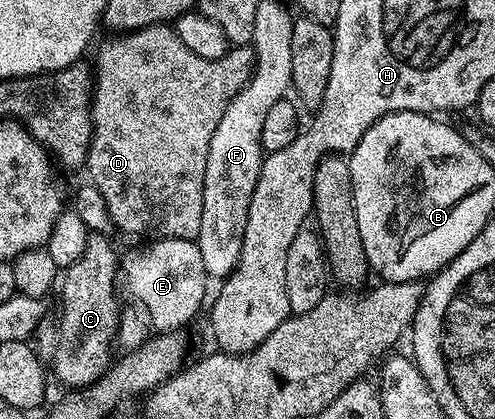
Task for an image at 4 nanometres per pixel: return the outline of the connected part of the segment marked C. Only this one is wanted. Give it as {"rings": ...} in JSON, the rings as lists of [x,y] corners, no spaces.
{"rings":[[[88,232],[87,242],[85,243],[85,251],[81,255],[81,259],[77,259],[77,263],[72,265],[65,270],[61,277],[61,289],[63,285],[63,327],[59,335],[59,347],[55,351],[55,373],[53,369],[53,377],[60,381],[63,385],[73,385],[79,387],[83,384],[86,386],[88,383],[94,382],[96,378],[100,376],[108,368],[109,361],[107,363],[107,356],[111,353],[111,343],[119,336],[119,326],[121,324],[121,318],[119,318],[119,297],[115,294],[115,281],[117,285],[117,278],[121,273],[121,257],[120,254],[115,254],[115,245],[111,242],[112,238],[106,233],[92,233]]]}

